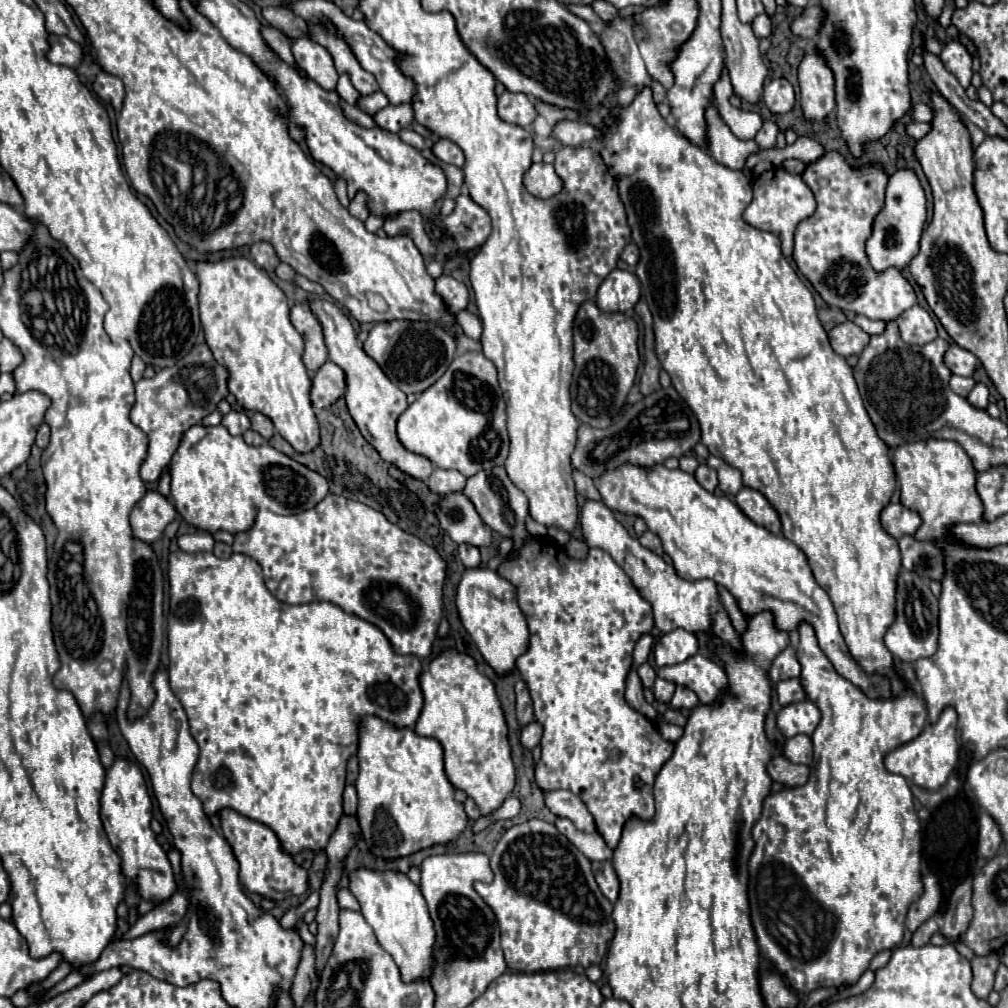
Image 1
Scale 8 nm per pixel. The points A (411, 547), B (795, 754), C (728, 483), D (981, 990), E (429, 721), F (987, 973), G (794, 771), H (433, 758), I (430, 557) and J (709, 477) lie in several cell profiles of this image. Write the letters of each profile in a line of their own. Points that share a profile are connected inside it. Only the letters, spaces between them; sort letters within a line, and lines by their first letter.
A I
B
C
D F
E
G
H
J

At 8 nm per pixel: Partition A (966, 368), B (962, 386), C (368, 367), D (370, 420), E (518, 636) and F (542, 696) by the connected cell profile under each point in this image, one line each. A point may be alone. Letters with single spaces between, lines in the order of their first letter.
A
B
C D
E
F

